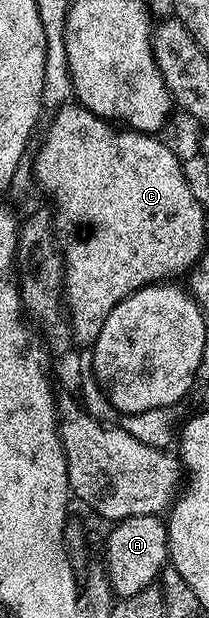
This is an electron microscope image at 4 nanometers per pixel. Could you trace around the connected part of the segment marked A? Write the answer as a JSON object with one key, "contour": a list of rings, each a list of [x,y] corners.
{"contour":[[[157,514],[131,517],[111,526],[104,541],[104,572],[108,574],[108,586],[117,598],[138,595],[159,578],[168,559],[168,527]]]}

